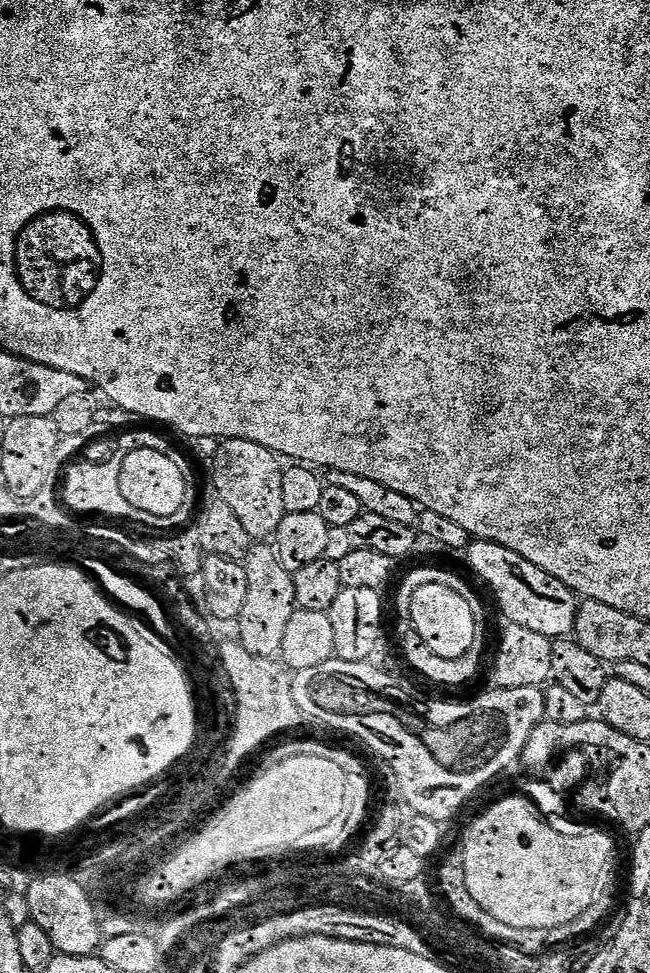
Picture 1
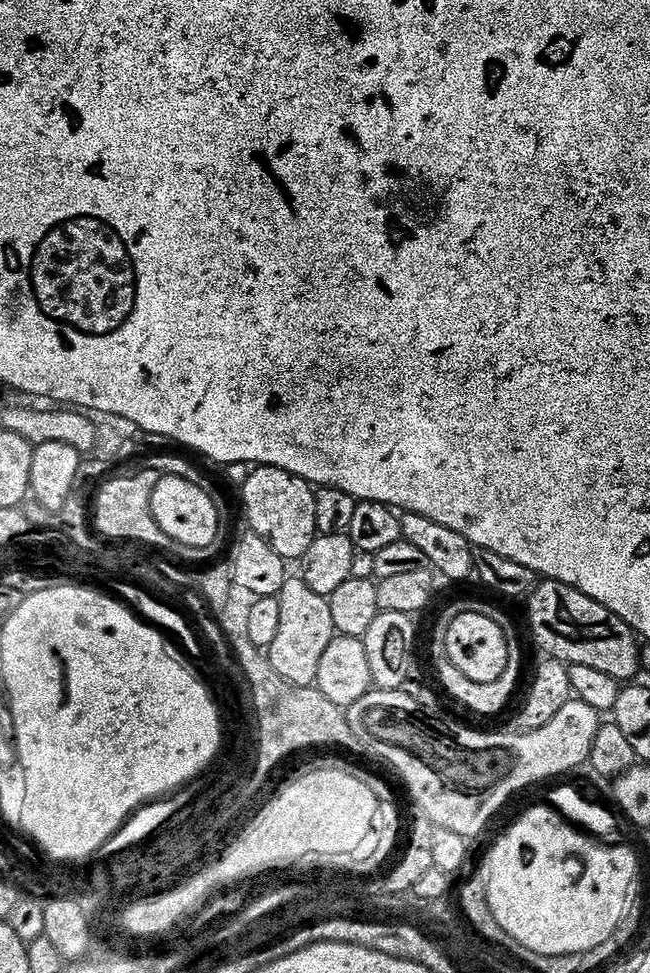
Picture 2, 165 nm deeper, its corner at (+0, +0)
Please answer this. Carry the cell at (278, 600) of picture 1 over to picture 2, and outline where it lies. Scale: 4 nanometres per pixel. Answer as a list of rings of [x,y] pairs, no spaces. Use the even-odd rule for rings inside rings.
[[[303,578],[285,579],[278,600],[280,623],[273,631],[274,640],[266,649],[269,663],[286,682],[299,688],[313,687],[318,681],[322,656],[338,634],[334,626],[332,601],[327,596],[316,594]]]

